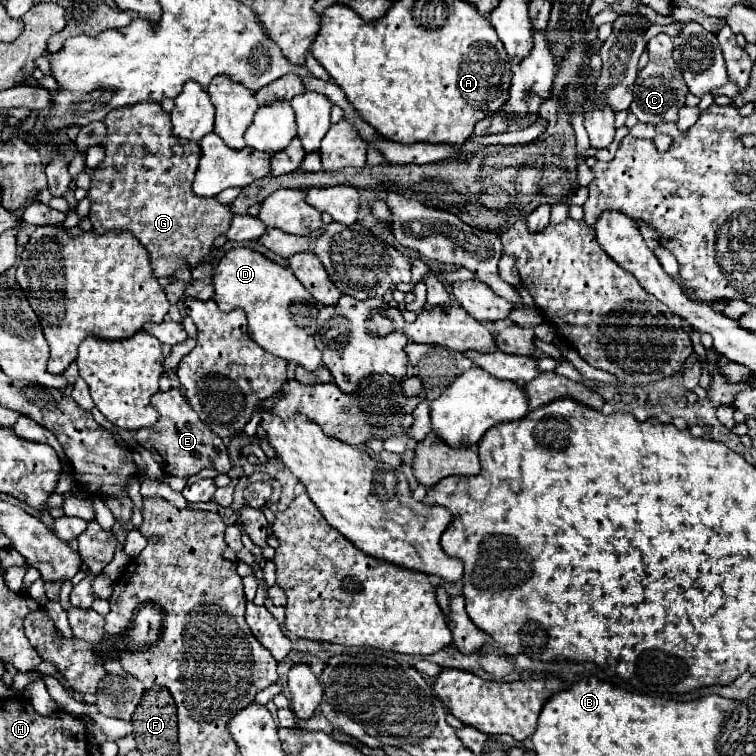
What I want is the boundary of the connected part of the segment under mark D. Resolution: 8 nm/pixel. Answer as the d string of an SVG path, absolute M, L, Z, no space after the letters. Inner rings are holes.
M236 247L226 251L214 273L214 301L222 311L242 307L248 315L248 335L268 353L294 361L308 371L314 371L322 363L322 351L316 347L314 335L308 327L300 327L294 319L294 305L298 305L298 293L306 293L306 287L290 273L288 267L278 265L262 253ZM286 327L290 331L286 331ZM290 333L290 335L286 335Z

